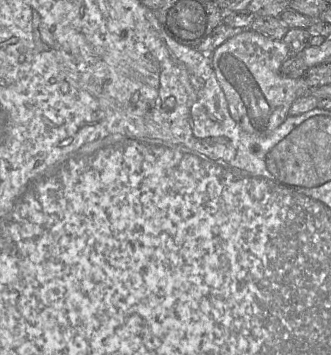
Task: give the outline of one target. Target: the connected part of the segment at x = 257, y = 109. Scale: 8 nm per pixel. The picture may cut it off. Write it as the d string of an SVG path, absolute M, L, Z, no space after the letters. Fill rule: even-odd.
M251 29L229 38L211 54L211 65L226 97L230 115L247 133L257 136L269 135L286 119L292 104L310 92L304 77L292 79L282 75L282 64L290 55L283 40L270 39Z

